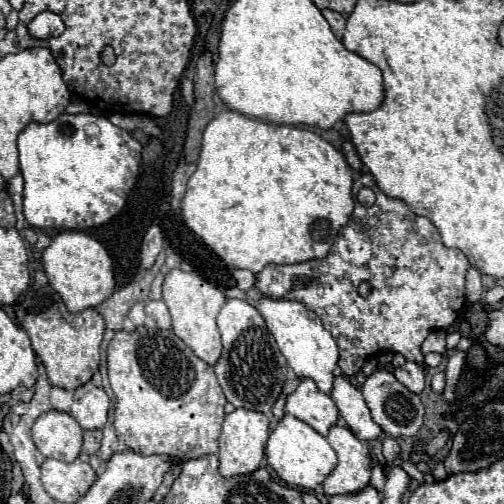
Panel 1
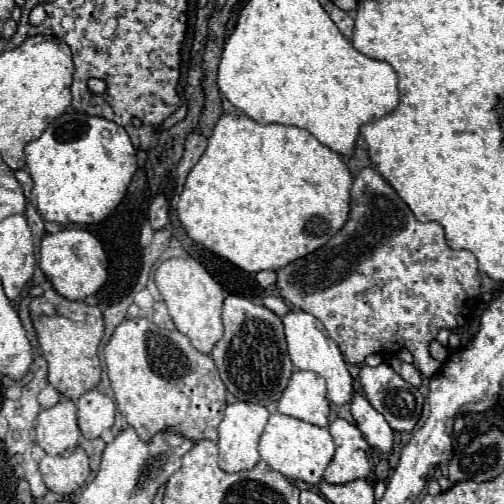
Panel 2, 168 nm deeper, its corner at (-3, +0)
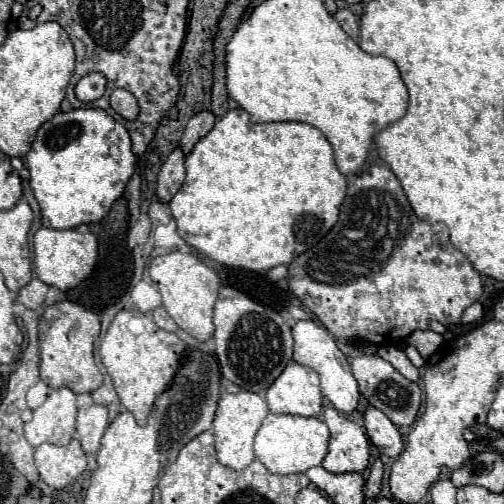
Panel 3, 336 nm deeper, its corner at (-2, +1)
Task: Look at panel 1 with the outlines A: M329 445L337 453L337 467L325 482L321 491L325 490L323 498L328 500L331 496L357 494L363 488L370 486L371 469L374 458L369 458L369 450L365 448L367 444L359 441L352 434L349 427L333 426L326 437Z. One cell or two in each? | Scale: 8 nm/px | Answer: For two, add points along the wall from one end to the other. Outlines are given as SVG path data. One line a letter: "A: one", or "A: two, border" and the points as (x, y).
A: one

